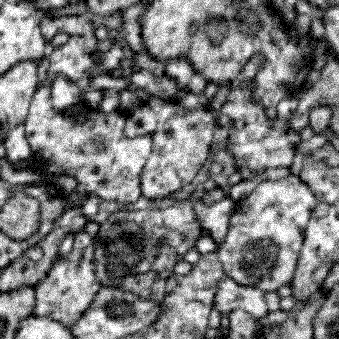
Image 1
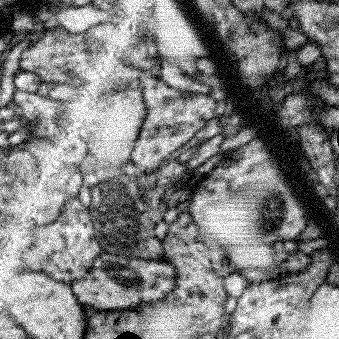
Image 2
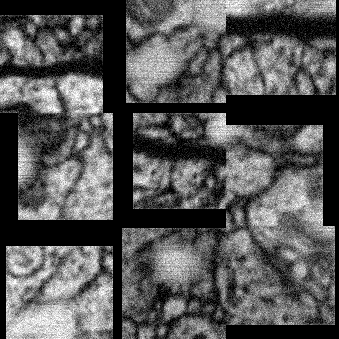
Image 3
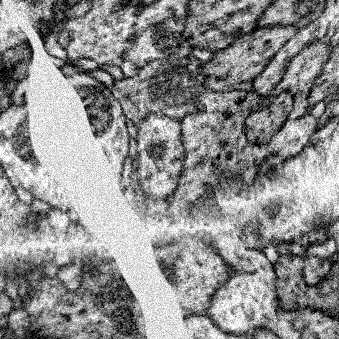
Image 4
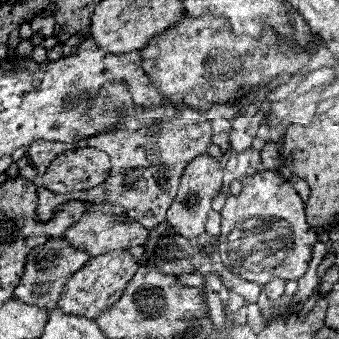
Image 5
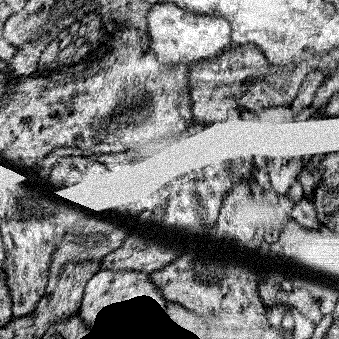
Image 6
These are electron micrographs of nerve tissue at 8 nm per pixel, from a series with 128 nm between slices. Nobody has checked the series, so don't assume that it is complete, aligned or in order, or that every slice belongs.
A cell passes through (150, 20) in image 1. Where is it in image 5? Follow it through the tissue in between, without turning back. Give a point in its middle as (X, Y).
(206, 59)

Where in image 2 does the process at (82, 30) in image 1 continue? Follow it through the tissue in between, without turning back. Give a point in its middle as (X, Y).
(65, 59)

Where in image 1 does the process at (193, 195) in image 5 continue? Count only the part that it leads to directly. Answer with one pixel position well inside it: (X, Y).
(180, 142)

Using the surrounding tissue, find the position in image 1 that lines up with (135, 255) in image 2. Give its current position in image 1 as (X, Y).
(141, 292)

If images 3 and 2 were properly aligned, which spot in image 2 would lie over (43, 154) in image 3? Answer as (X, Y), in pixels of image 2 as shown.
(138, 252)

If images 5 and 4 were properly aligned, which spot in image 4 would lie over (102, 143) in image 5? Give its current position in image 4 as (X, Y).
(244, 146)

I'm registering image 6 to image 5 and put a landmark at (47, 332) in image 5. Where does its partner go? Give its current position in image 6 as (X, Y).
(80, 295)

